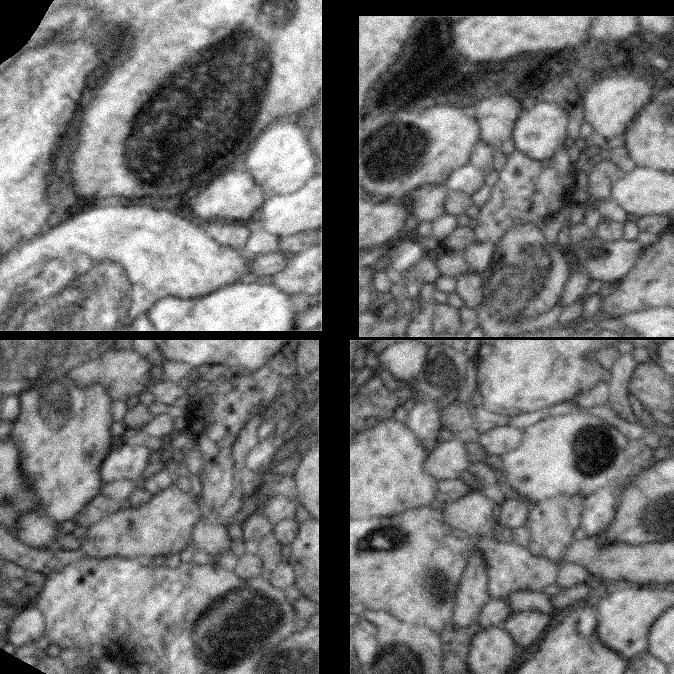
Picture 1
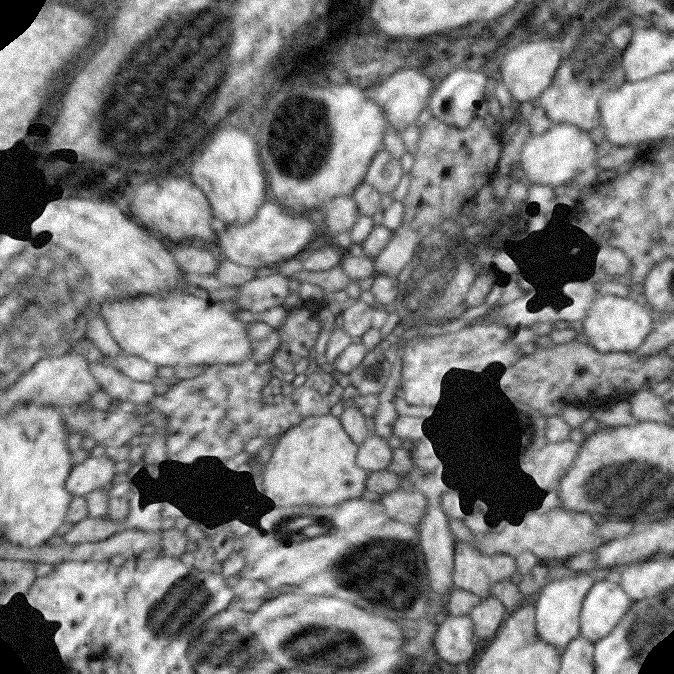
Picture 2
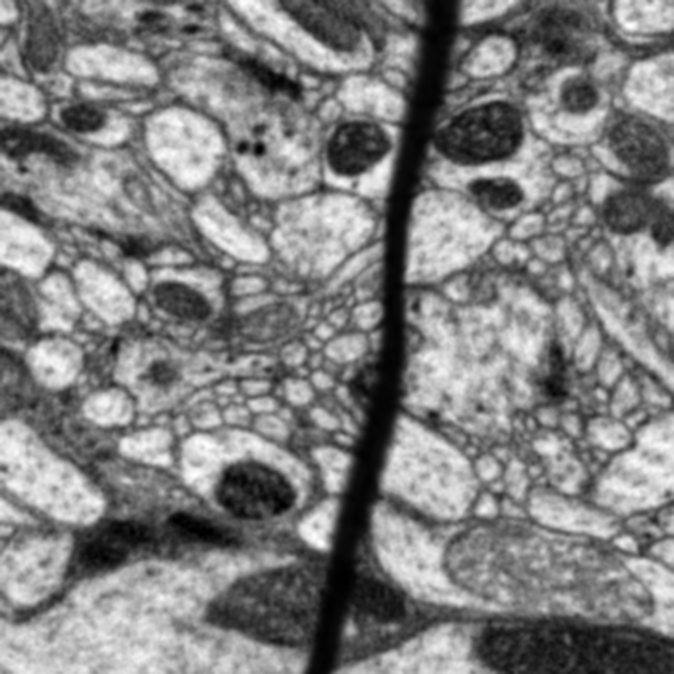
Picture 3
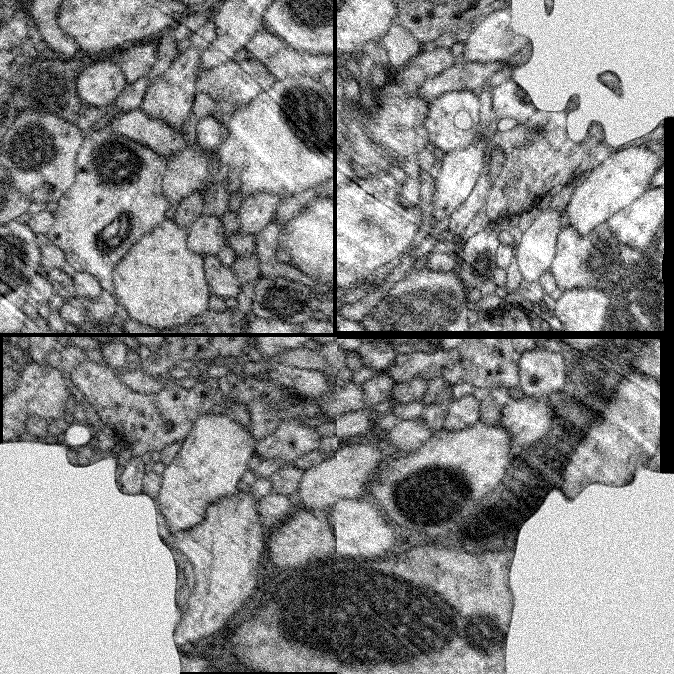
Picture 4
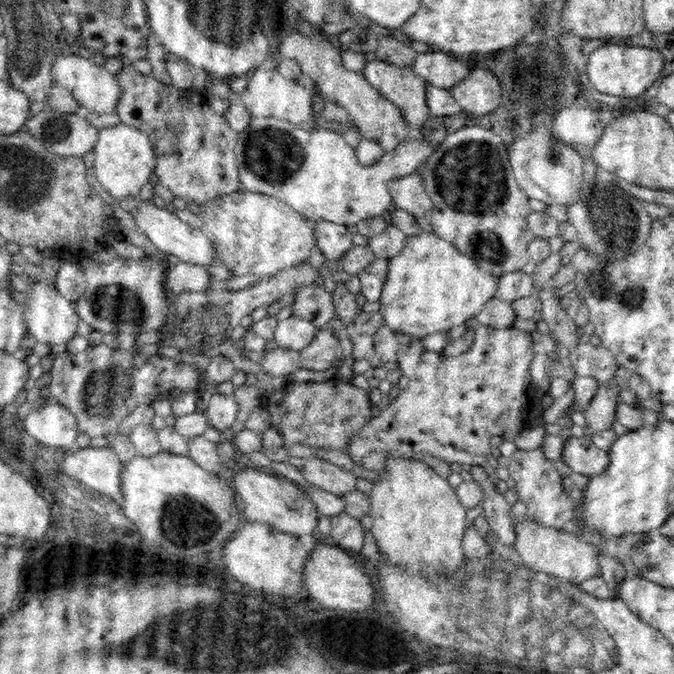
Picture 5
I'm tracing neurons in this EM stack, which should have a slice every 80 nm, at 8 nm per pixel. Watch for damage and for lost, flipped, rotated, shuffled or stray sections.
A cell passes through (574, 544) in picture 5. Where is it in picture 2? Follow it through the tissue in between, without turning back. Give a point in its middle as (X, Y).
(66, 379)

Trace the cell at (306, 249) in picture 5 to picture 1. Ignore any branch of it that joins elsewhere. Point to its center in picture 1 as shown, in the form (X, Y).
(532, 369)

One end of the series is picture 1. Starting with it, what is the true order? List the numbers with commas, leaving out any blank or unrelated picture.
1, 4, 2, 3, 5

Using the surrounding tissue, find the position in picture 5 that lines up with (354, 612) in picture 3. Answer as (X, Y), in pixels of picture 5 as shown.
(350, 657)

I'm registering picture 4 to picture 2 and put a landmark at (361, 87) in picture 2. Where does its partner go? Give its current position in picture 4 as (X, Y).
(504, 469)

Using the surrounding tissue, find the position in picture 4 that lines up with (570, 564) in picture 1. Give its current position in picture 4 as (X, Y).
(210, 47)

